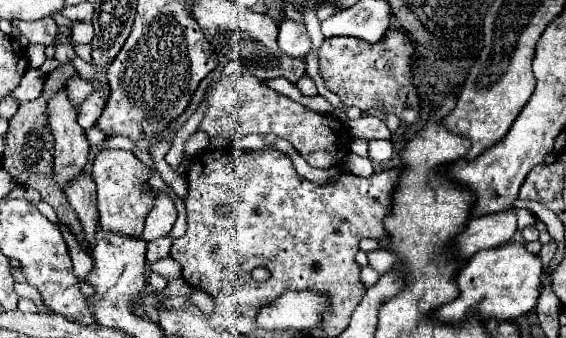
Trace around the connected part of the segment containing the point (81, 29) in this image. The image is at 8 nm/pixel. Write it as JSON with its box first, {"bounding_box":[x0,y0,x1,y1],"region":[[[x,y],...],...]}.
{"bounding_box":[72,21,94,43],"region":[[[84,21],[72,23],[72,41],[74,43],[90,43],[92,37],[94,37],[92,23],[84,23]]]}

